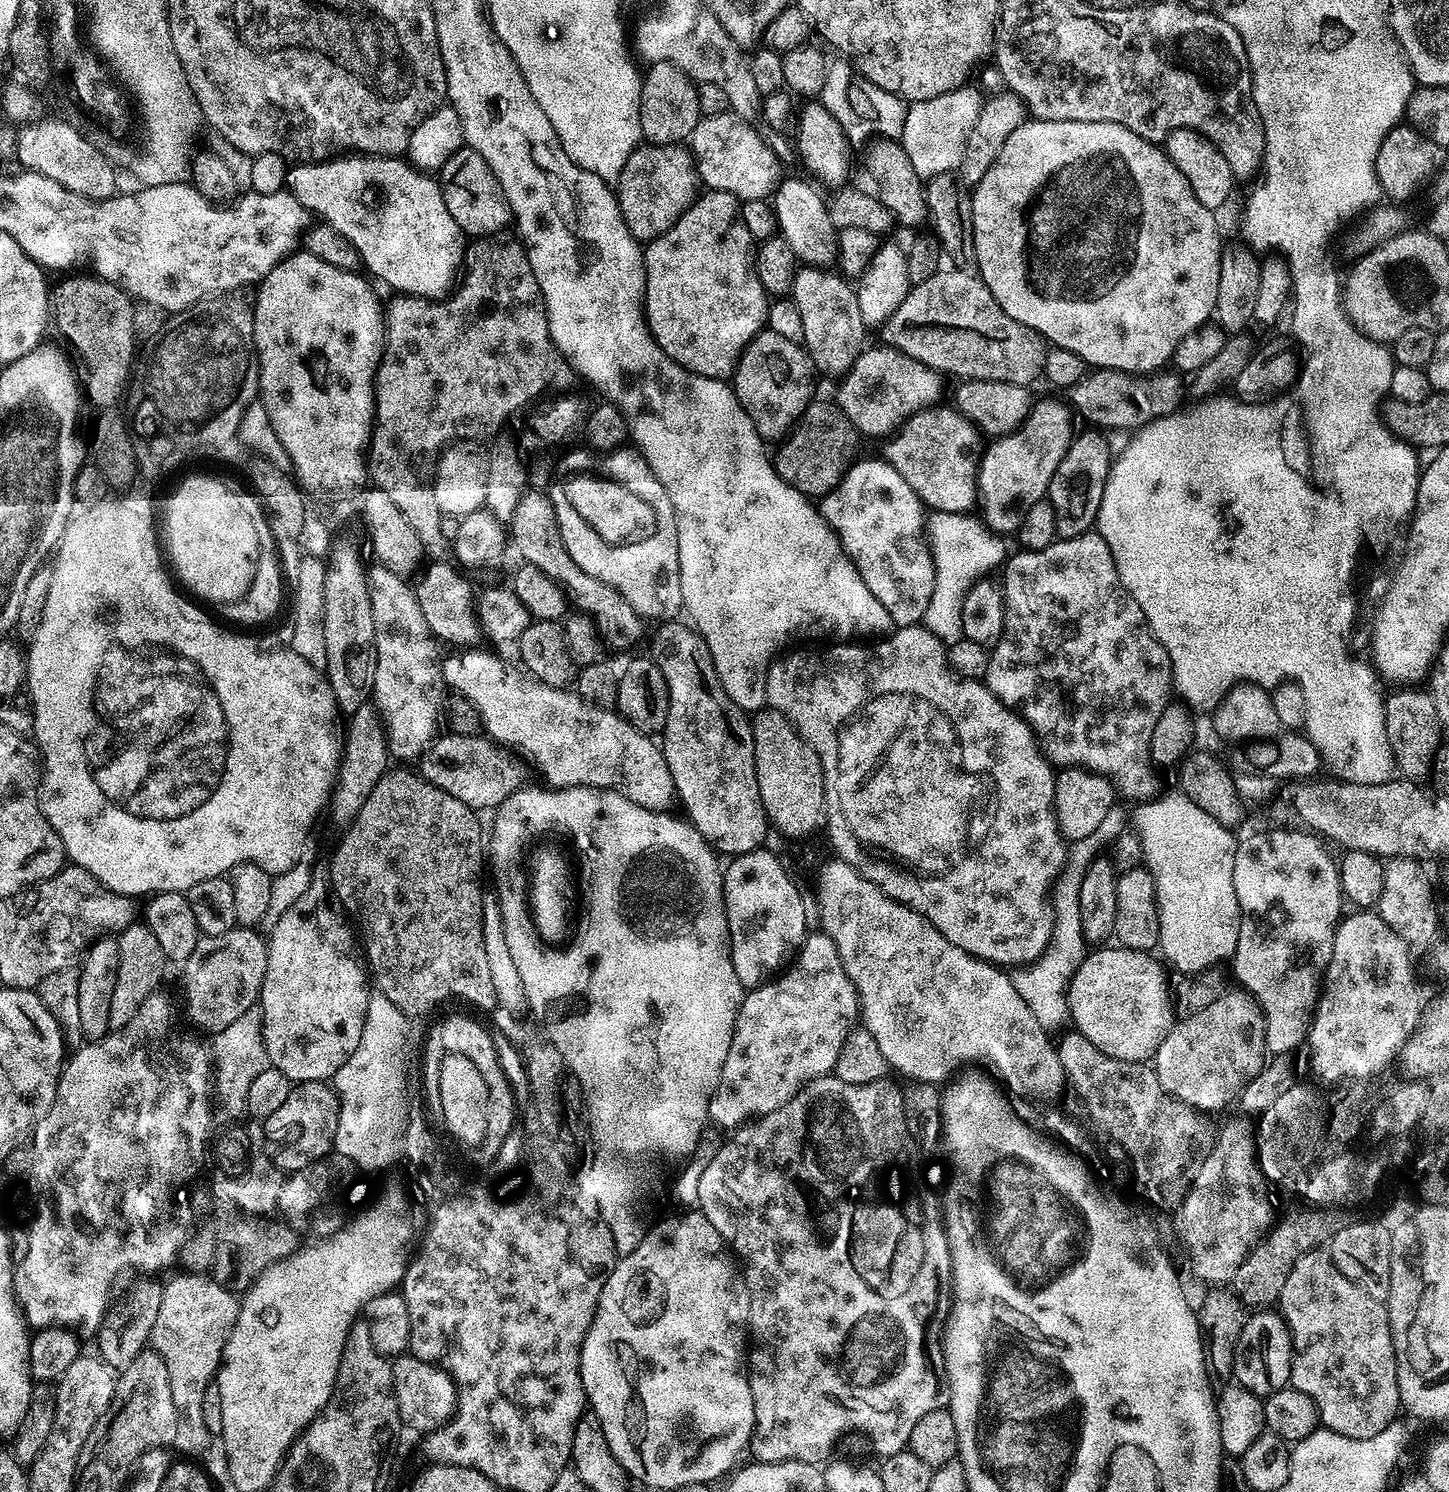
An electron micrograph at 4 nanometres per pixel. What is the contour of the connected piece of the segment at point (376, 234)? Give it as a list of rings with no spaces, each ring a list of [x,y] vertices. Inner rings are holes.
[[[340,154],[335,158],[326,160],[318,160],[315,162],[300,162],[295,166],[289,167],[288,179],[286,181],[287,191],[291,192],[294,198],[298,198],[298,202],[302,202],[302,206],[313,217],[319,218],[329,228],[333,228],[338,234],[342,234],[342,238],[346,238],[346,242],[350,242],[350,246],[360,256],[360,263],[366,269],[369,277],[377,276],[380,280],[385,280],[390,287],[396,288],[397,293],[406,296],[422,296],[427,300],[438,300],[447,297],[453,291],[454,285],[458,280],[458,273],[461,271],[464,263],[464,254],[466,251],[466,237],[460,231],[458,222],[454,222],[454,218],[450,218],[450,210],[446,210],[446,202],[442,198],[442,190],[439,183],[429,173],[419,172],[408,163],[407,159],[397,158],[394,156],[365,156],[363,154]]]

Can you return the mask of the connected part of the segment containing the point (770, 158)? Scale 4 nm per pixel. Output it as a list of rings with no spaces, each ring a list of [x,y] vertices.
[[[731,111],[700,119],[690,137],[690,151],[696,162],[697,177],[705,189],[728,192],[741,202],[762,200],[775,193],[782,179],[780,160],[752,128],[755,127],[749,121]]]

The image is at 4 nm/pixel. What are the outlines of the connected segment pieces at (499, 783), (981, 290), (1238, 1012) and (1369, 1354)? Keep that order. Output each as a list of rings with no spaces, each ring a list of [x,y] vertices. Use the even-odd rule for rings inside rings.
[[[446,734],[439,735],[421,755],[422,764],[418,770],[423,779],[477,810],[503,805],[521,787],[524,776],[521,764],[523,761],[511,751],[482,734]]]
[[[937,270],[930,278],[926,278],[926,282],[914,284],[909,287],[906,298],[902,302],[902,306],[898,306],[898,310],[894,310],[894,314],[879,329],[878,335],[881,336],[883,343],[890,348],[897,348],[902,354],[906,354],[910,358],[914,358],[918,362],[922,362],[926,366],[935,369],[936,372],[945,374],[947,377],[960,376],[964,380],[993,380],[994,382],[1010,382],[1011,384],[1022,384],[1032,386],[1037,379],[1041,379],[1044,363],[1046,362],[1046,354],[1049,345],[1043,336],[1039,336],[1030,326],[1022,326],[1022,322],[1014,322],[1014,318],[1010,318],[1002,310],[1002,306],[998,306],[998,302],[994,298],[994,294],[990,294],[990,290],[984,285],[979,275],[971,272],[961,272],[959,270],[951,270],[952,272],[944,272]]]
[[[1235,991],[1223,992],[1204,1010],[1173,1023],[1154,1057],[1165,1092],[1201,1110],[1233,1103],[1266,1063],[1264,1015],[1249,992]]]
[[[1313,1250],[1294,1262],[1290,1278],[1286,1278],[1286,1286],[1282,1286],[1278,1311],[1292,1338],[1291,1387],[1302,1390],[1302,1394],[1314,1402],[1321,1425],[1345,1440],[1372,1442],[1379,1438],[1382,1430],[1389,1428],[1402,1412],[1396,1351],[1385,1301],[1370,1298],[1362,1286],[1354,1286],[1354,1282],[1334,1266],[1331,1256]]]

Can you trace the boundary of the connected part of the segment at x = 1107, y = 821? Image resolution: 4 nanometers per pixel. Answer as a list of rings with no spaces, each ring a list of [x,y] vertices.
[[[1113,806],[1110,814],[1102,818],[1098,830],[1094,834],[1086,834],[1086,838],[1075,841],[1068,849],[1068,863],[1064,865],[1064,871],[1056,877],[1056,883],[1050,892],[1050,911],[1052,913],[1052,937],[1046,946],[1046,950],[1037,960],[1030,964],[1017,967],[1011,973],[1012,985],[1018,994],[1030,1006],[1030,1014],[1038,1018],[1038,1022],[1044,1028],[1055,1030],[1065,1023],[1069,1023],[1068,1012],[1068,983],[1072,975],[1078,970],[1086,955],[1086,937],[1082,930],[1082,918],[1078,914],[1078,890],[1082,890],[1082,878],[1090,866],[1090,862],[1101,855],[1103,844],[1111,845],[1118,837],[1125,835],[1126,827],[1130,824],[1130,816]]]

